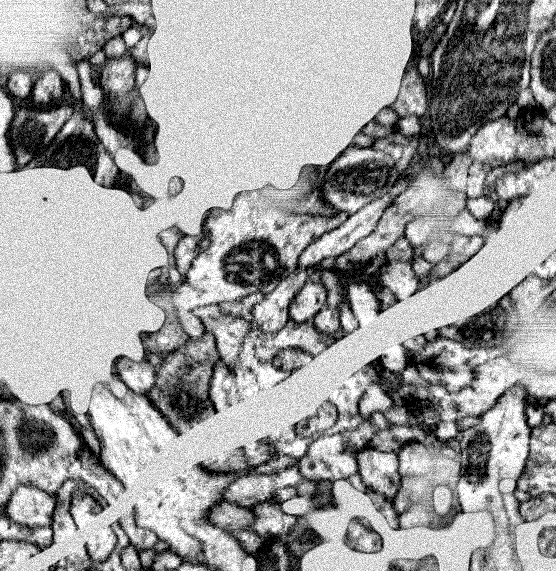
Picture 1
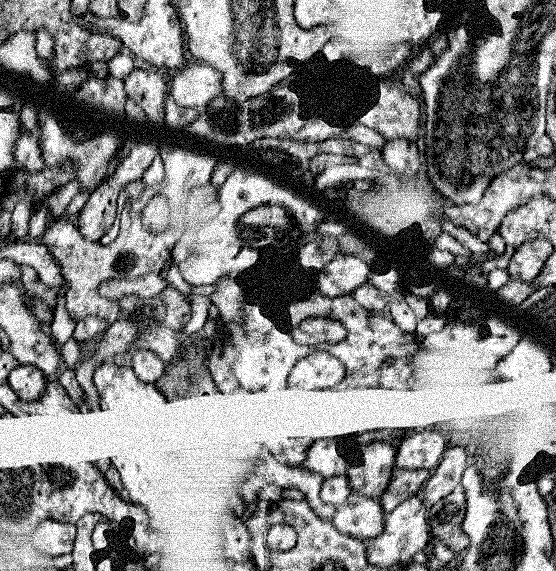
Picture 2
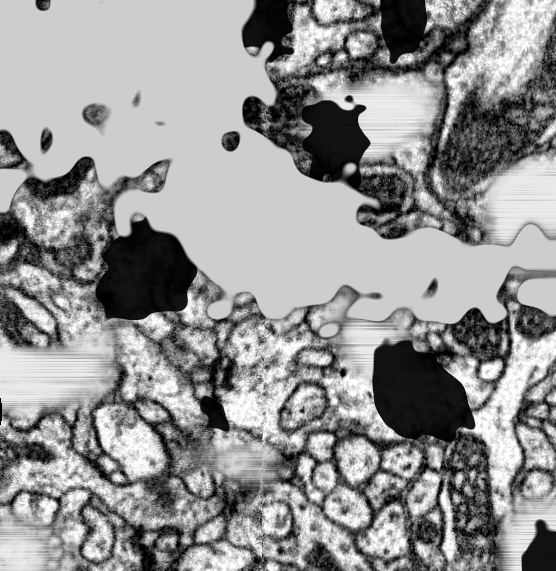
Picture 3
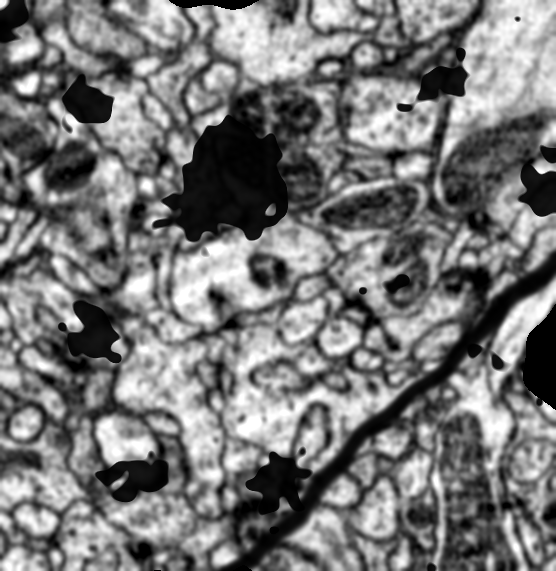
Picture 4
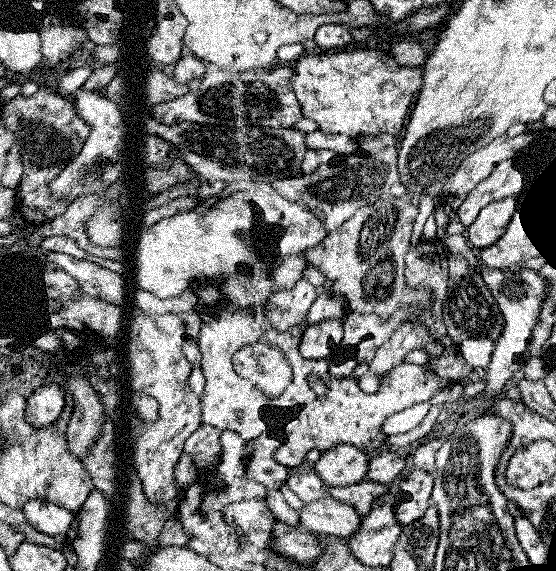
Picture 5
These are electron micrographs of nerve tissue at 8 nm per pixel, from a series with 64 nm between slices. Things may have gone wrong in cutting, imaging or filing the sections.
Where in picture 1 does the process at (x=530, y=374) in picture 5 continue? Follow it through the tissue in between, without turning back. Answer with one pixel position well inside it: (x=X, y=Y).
(x=555, y=409)

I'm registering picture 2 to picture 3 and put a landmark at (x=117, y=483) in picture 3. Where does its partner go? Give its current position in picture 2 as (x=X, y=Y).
(x=128, y=504)

